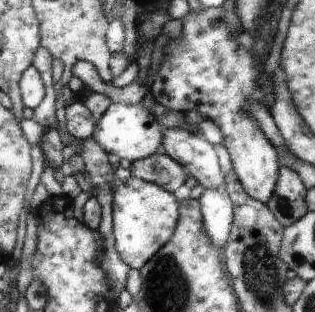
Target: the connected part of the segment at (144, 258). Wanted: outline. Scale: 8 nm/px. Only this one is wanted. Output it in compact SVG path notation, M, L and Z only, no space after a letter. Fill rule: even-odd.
M113 176L110 181L112 195L112 230L117 253L130 269L140 269L148 264L157 252L171 240L180 220L180 209L173 192L163 187L130 177L120 180Z

